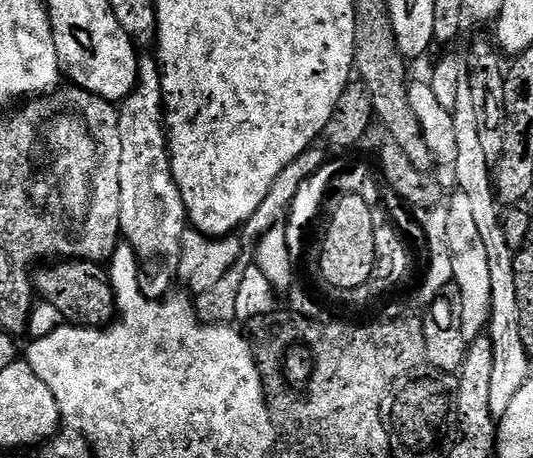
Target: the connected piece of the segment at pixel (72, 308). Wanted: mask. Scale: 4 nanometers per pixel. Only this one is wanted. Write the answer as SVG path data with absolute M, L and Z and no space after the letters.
M57 260L45 265L35 274L36 293L42 303L54 305L66 323L104 328L114 321L117 301L113 295L109 271L102 263L100 266L97 260Z

